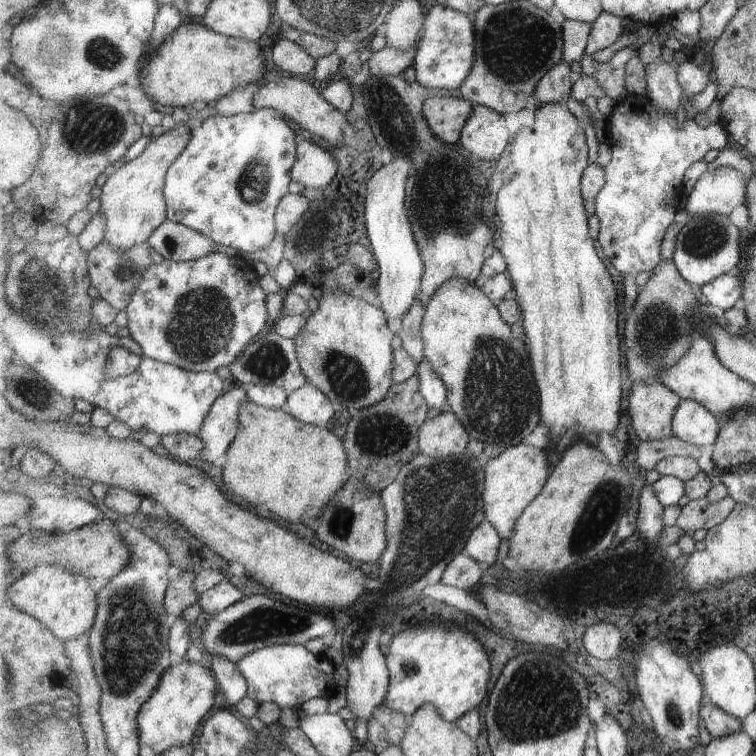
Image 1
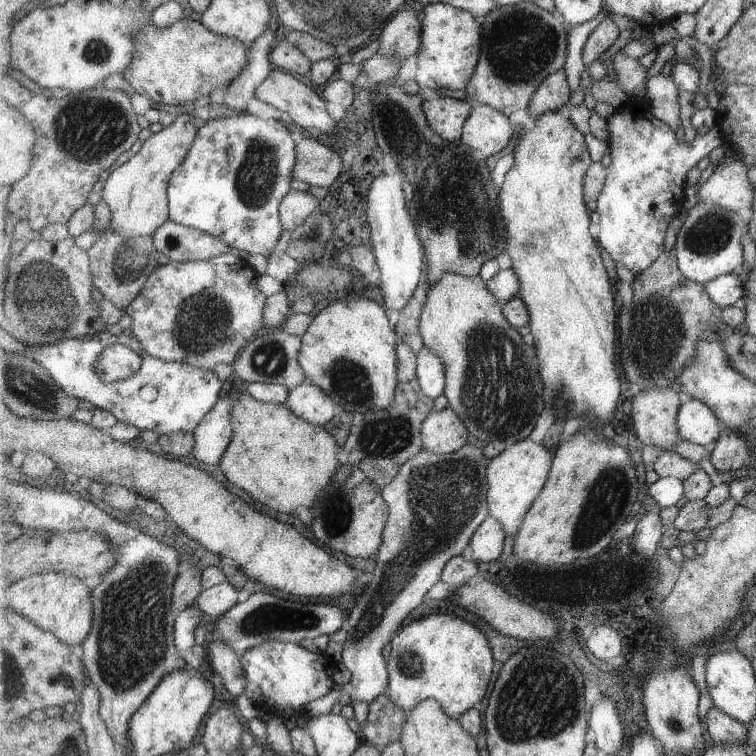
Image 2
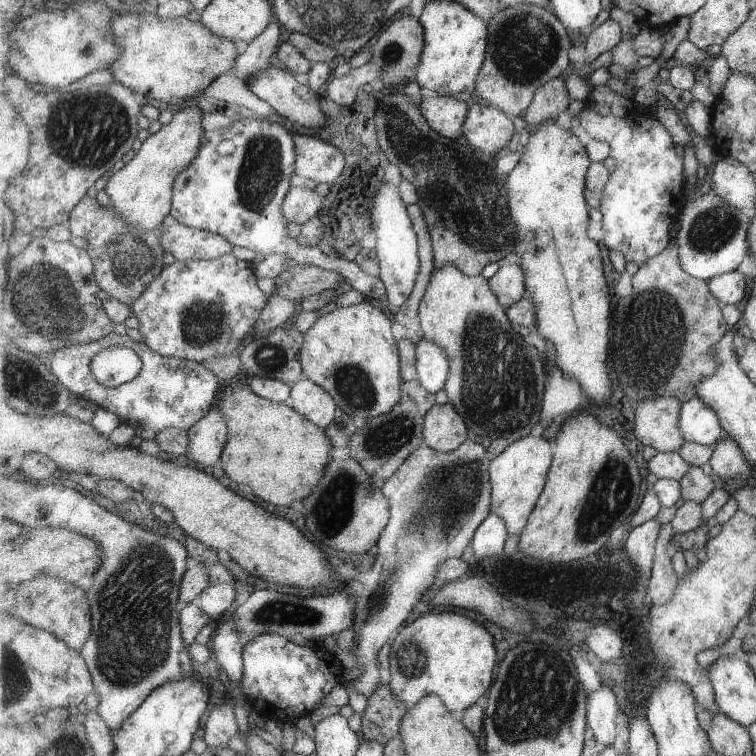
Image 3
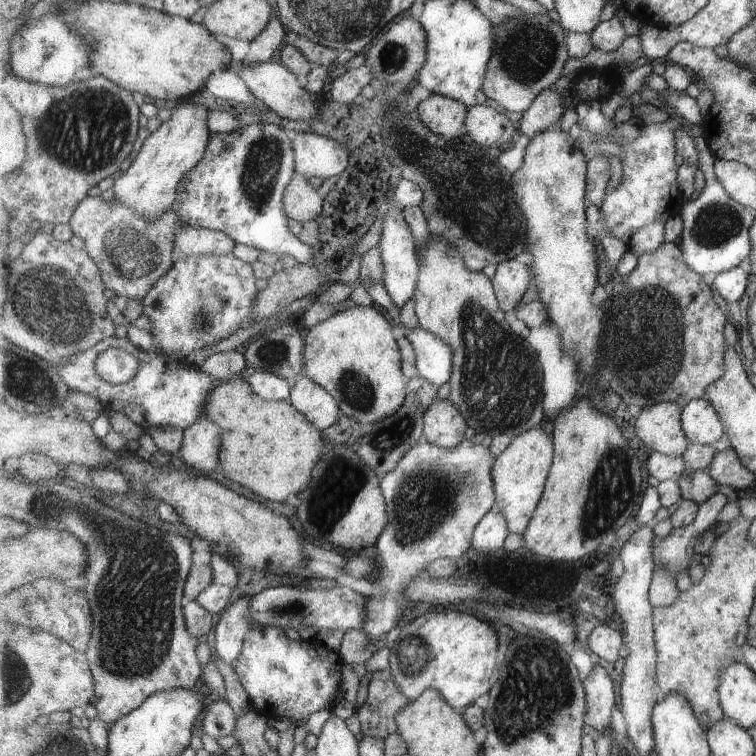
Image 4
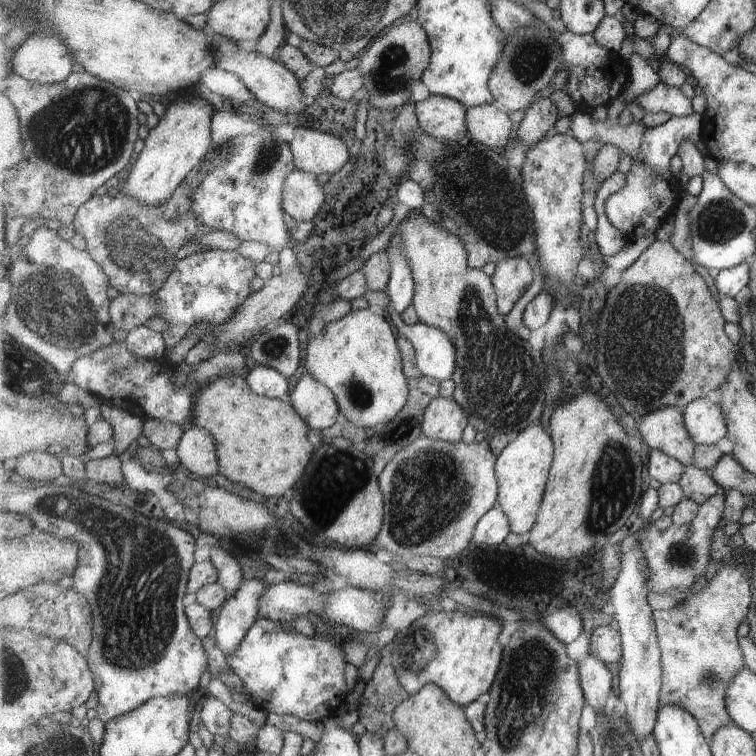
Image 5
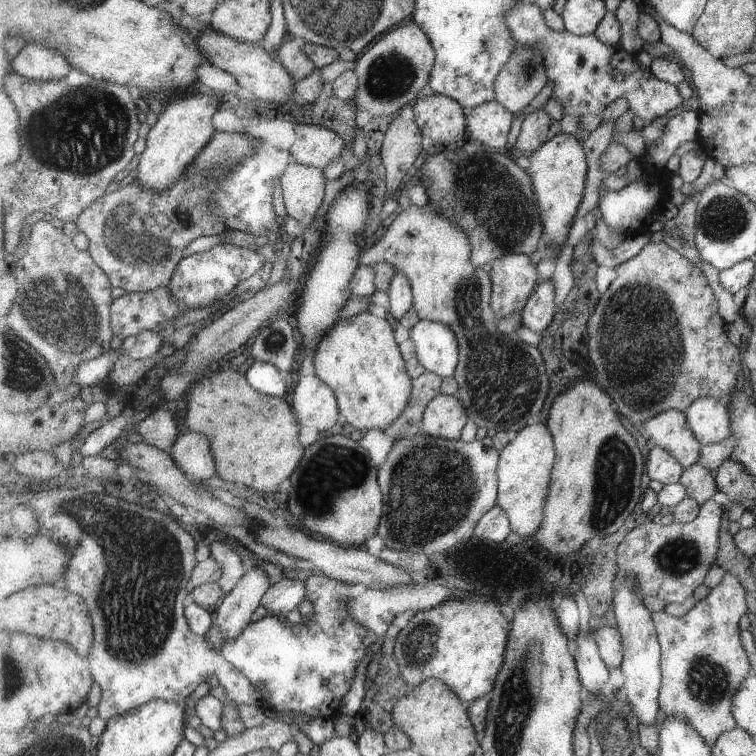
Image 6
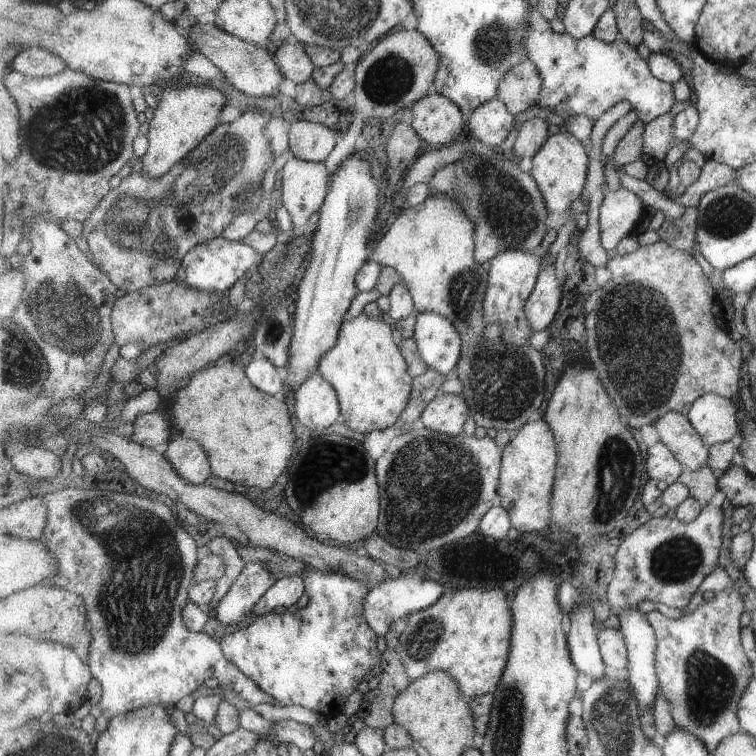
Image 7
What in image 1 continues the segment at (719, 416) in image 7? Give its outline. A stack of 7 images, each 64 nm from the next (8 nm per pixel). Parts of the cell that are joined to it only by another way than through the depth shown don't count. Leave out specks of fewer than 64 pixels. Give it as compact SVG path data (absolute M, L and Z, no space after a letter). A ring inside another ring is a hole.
M683 399L673 420L675 436L695 446L715 445L722 430L718 416L698 401Z

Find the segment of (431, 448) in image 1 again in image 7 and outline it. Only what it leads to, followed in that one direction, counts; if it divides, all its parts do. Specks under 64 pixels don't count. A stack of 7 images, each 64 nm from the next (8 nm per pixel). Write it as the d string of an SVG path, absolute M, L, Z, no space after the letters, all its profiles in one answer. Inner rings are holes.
M441 393L423 412L421 421L427 430L459 436L470 416L470 407L461 395Z

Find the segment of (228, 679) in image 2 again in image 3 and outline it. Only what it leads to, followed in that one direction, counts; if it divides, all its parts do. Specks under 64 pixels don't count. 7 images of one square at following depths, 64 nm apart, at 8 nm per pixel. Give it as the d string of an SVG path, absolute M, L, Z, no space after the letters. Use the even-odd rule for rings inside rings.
M232 611L223 619L223 624L213 638L212 654L217 658L217 667L222 670L229 680L243 684L244 658L243 640L241 634L235 630L235 622L230 617Z

